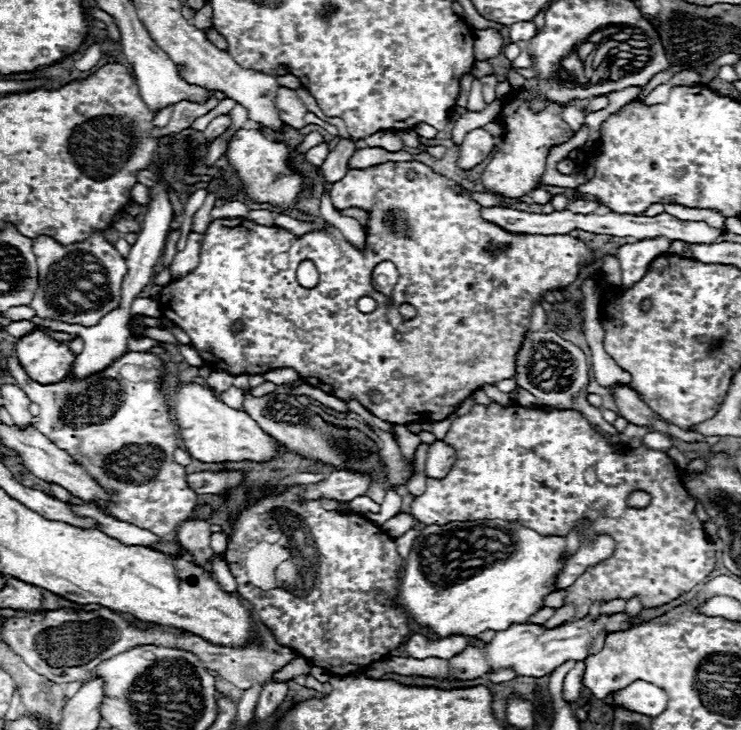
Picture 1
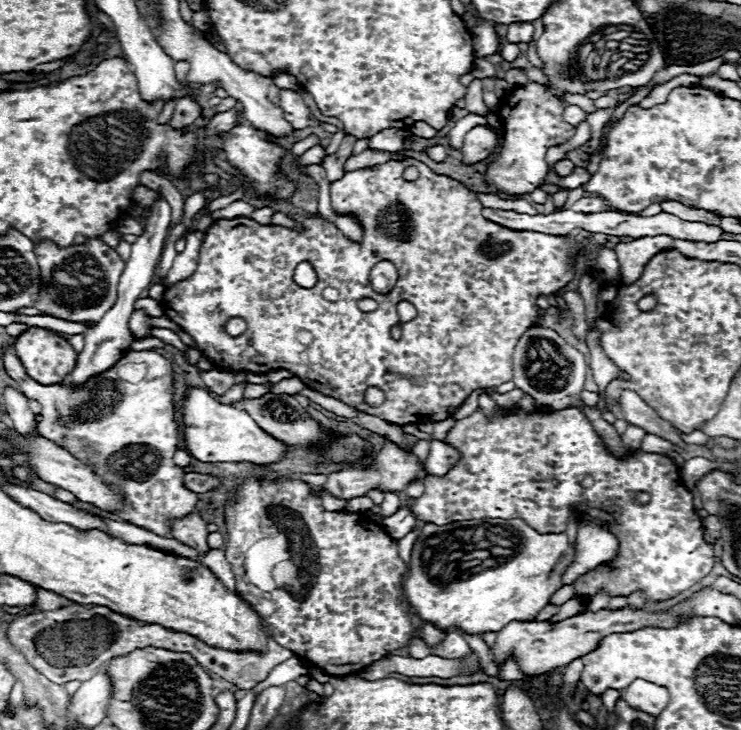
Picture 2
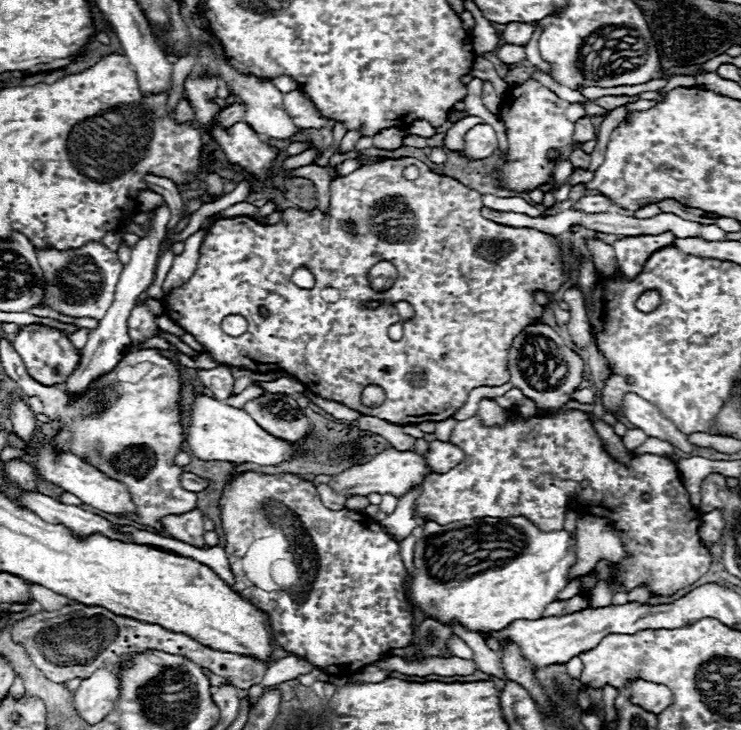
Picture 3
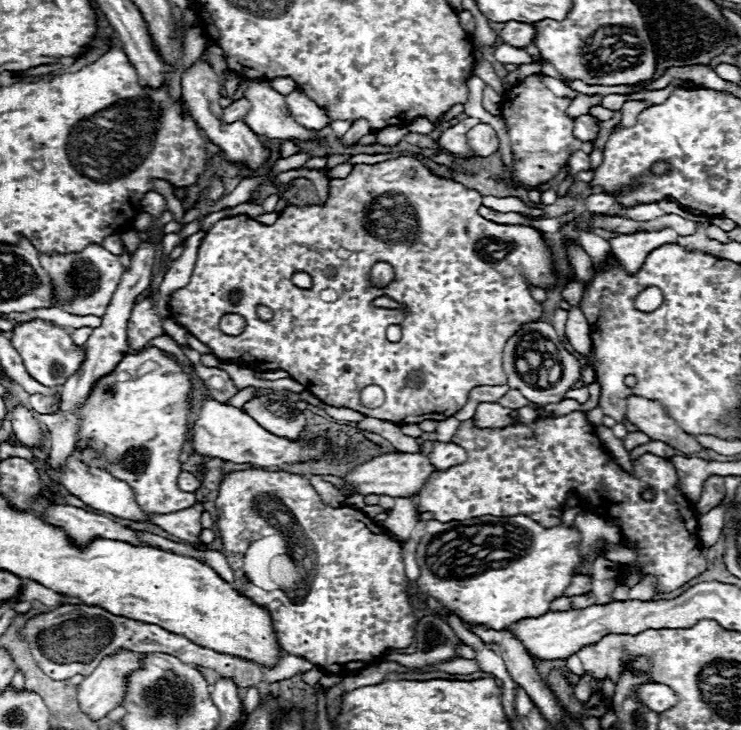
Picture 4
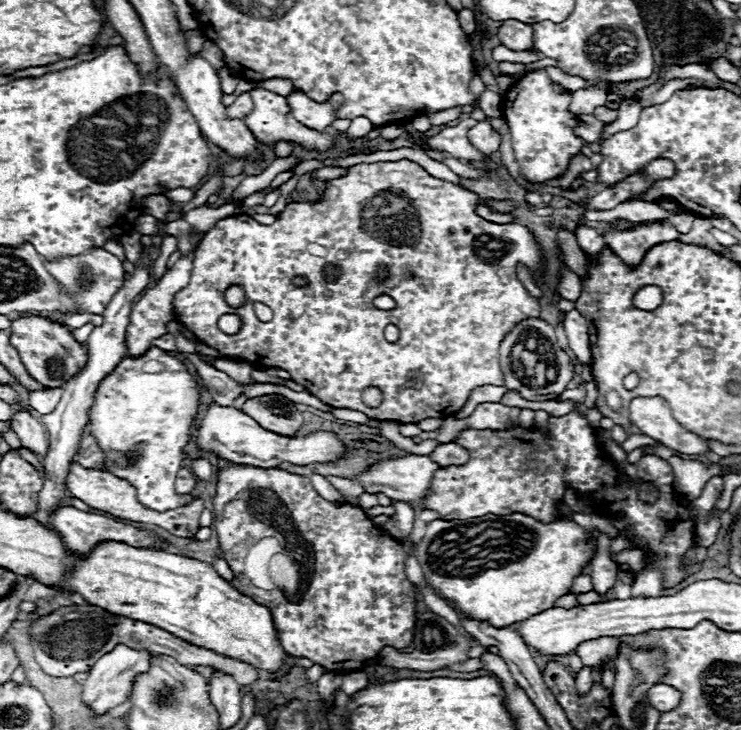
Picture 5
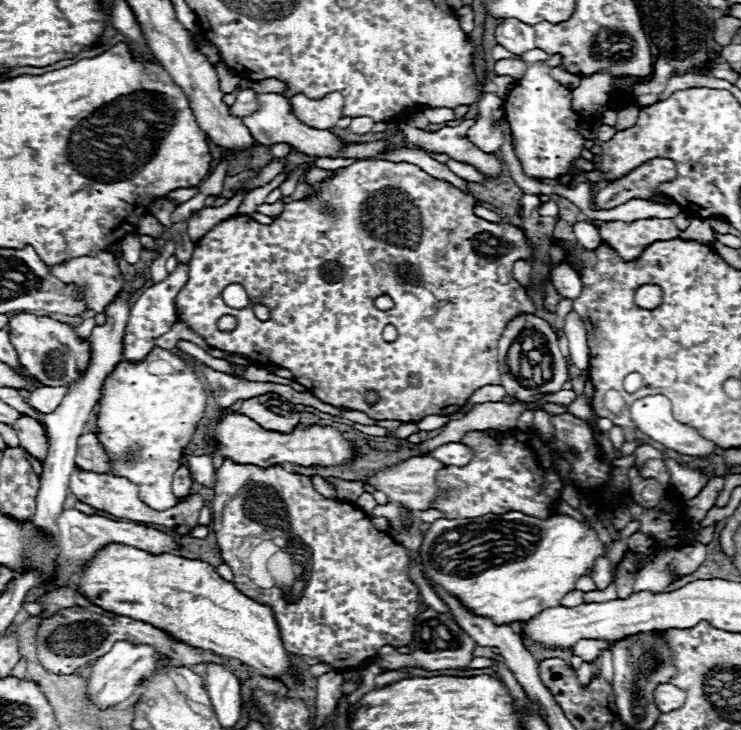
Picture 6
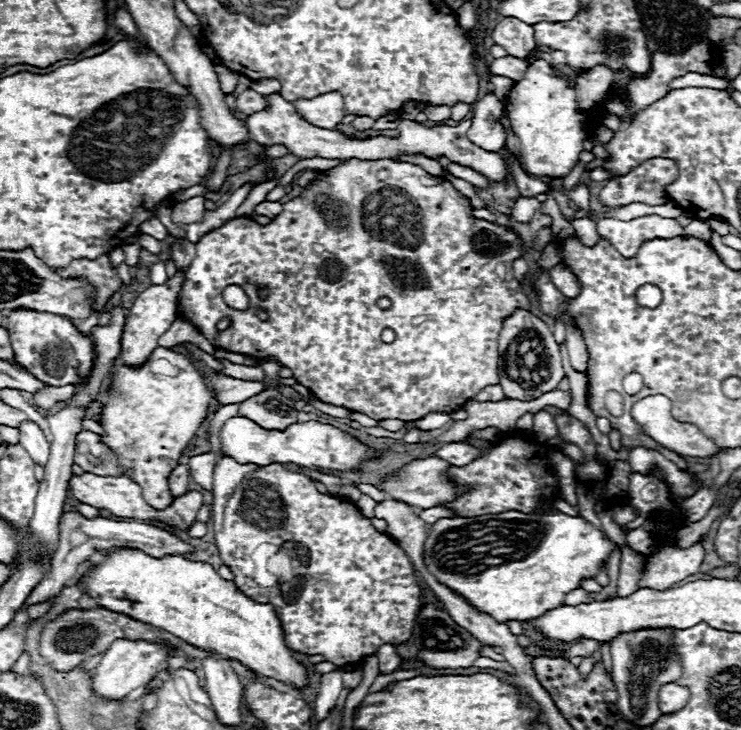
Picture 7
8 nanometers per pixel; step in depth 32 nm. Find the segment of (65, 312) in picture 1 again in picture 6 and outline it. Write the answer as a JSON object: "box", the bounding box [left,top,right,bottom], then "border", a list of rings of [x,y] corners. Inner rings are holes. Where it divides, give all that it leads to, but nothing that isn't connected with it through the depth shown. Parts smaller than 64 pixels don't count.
{"box":[48,252,122,314],"border":[[[110,252],[72,258],[48,268],[64,284],[78,284],[86,308],[96,314],[102,314],[122,288],[118,260]]]}

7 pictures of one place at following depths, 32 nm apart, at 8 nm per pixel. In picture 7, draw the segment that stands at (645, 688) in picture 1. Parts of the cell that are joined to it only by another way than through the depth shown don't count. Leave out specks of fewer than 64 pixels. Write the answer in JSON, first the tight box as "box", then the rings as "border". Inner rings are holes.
{"box":[658,684,690,714],"border":[[[664,684],[658,690],[658,706],[662,714],[672,714],[680,710],[680,706],[686,706],[688,696],[690,696],[688,688],[682,688],[676,684]]]}

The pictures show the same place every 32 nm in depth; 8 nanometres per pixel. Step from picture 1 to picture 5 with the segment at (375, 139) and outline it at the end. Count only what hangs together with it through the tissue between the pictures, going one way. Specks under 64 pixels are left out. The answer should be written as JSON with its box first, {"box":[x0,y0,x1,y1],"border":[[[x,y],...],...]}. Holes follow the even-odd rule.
{"box":[380,124,406,142],"border":[[[396,124],[394,126],[386,126],[386,128],[380,130],[380,138],[386,140],[386,142],[392,142],[392,140],[400,138],[402,134],[406,134],[406,130],[402,126],[396,126]]]}

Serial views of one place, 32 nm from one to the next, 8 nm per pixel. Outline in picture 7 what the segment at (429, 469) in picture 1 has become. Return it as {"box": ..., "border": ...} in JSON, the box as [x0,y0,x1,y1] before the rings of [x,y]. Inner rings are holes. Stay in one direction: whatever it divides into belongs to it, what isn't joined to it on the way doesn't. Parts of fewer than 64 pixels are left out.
{"box":[434,442,480,466],"border":[[[450,442],[440,446],[434,456],[446,460],[452,466],[466,466],[468,462],[472,462],[472,458],[476,458],[476,454],[480,454],[474,446],[468,446],[466,442]]]}

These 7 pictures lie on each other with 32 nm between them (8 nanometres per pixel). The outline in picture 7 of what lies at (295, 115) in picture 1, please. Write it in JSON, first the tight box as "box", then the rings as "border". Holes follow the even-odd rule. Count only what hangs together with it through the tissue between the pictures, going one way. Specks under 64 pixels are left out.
{"box":[292,92,346,128],"border":[[[328,92],[318,98],[298,98],[292,104],[306,122],[320,128],[336,128],[346,116],[344,98],[340,92]]]}

